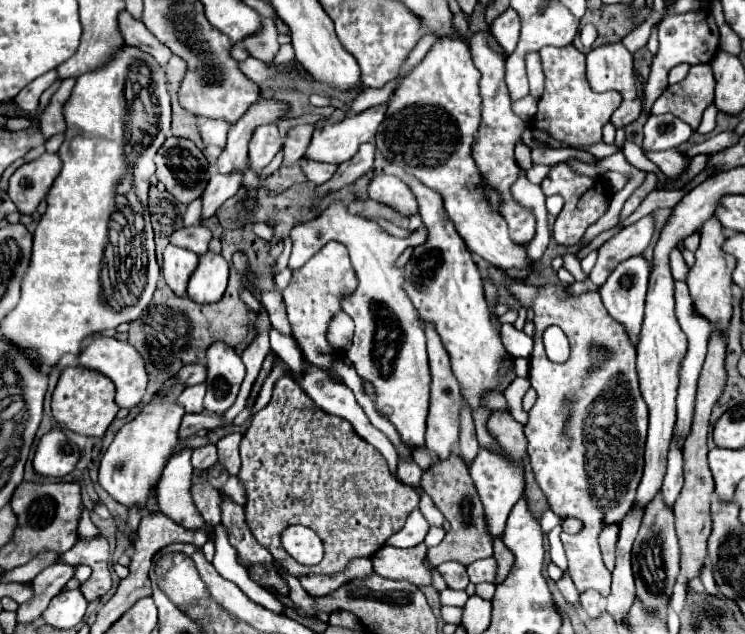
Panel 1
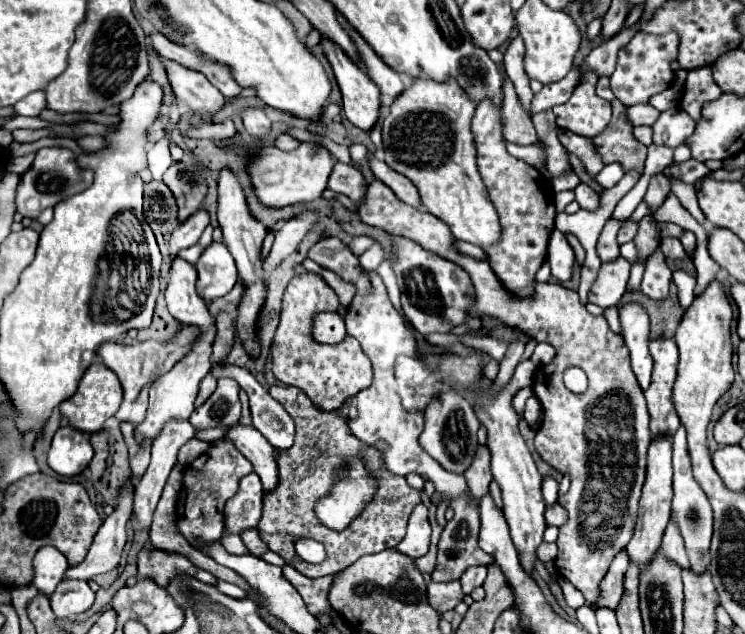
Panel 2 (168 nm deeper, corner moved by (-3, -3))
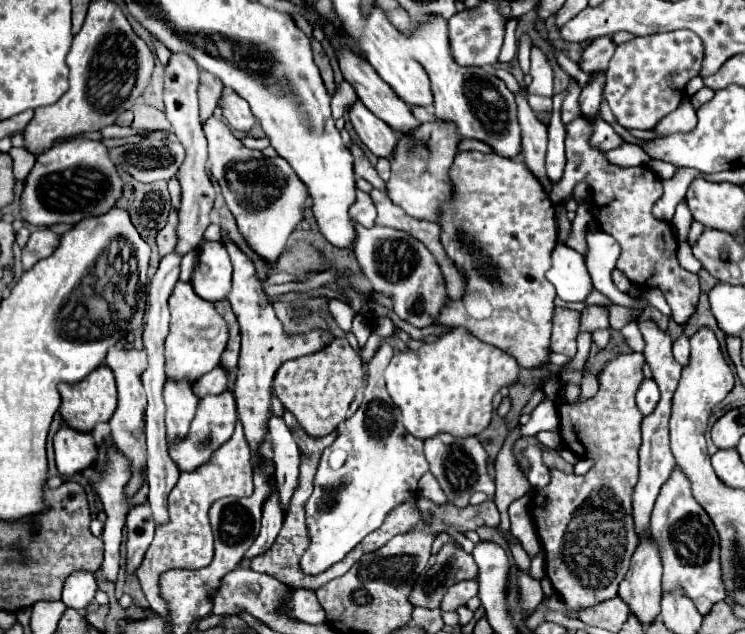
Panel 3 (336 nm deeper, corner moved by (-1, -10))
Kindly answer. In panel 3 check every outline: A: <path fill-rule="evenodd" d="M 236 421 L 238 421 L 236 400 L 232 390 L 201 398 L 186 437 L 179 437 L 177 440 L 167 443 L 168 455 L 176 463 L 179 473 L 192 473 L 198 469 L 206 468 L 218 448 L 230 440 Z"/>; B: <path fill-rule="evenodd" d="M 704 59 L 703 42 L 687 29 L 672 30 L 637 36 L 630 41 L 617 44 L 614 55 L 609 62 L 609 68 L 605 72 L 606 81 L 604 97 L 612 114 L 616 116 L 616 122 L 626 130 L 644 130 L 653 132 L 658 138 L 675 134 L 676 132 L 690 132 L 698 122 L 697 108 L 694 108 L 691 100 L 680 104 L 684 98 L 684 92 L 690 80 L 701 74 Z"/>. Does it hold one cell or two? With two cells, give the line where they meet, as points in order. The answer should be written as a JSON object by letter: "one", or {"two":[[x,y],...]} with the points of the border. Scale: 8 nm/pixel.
{"A":"one","B":{"two":[[680,104],[665,116],[652,129]]}}

